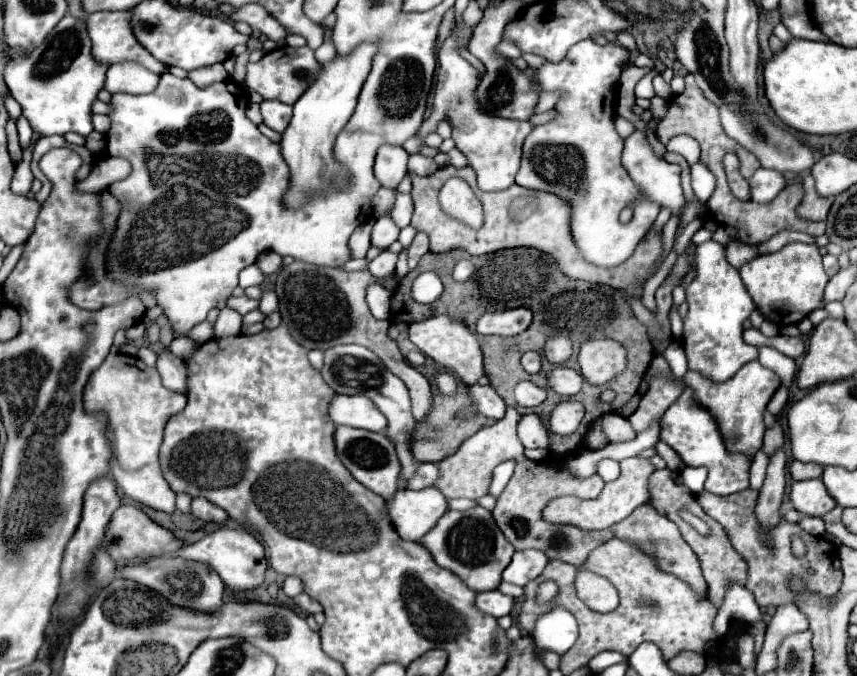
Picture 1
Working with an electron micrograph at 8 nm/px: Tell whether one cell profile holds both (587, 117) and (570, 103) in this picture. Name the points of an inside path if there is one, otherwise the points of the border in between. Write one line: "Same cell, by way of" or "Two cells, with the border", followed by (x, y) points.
Same cell, by way of (579, 112)

